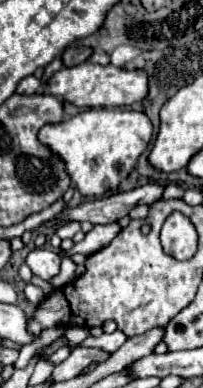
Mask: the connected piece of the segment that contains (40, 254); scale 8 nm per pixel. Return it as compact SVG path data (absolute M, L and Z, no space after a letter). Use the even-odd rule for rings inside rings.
M36 248L28 254L26 264L30 266L32 274L40 276L42 280L52 280L60 272L60 256L52 250Z

